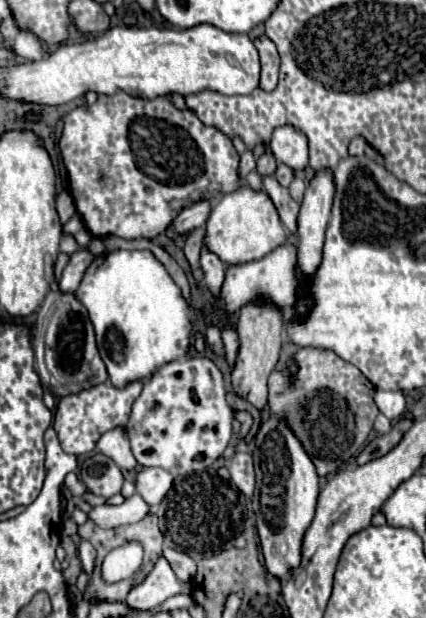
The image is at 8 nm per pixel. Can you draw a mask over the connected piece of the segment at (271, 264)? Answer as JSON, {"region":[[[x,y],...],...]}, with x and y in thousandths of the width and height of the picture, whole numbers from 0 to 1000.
{"region":[[[660,396],[608,422],[533,432],[533,448],[519,468],[519,490],[528,490],[533,506],[552,506],[575,490],[603,487],[613,481],[664,500],[692,494],[702,474],[697,474],[697,451],[692,451],[692,400],[688,396]]]}

